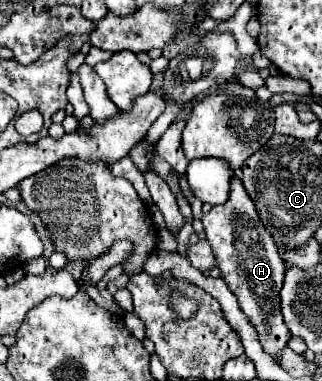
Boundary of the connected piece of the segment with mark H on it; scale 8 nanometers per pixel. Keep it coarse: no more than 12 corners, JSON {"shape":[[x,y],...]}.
{"shape":[[243,181],[203,215],[209,245],[265,353],[283,351],[285,265]]}

